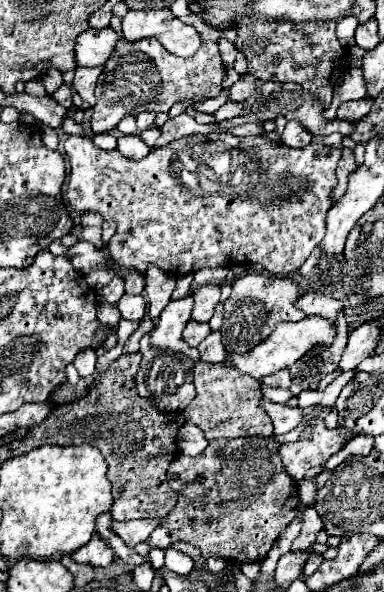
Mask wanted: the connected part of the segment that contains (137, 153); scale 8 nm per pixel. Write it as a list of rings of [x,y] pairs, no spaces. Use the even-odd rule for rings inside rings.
[[[140,135],[118,137],[118,147],[116,149],[130,161],[140,161],[150,153],[150,147],[140,139]]]

